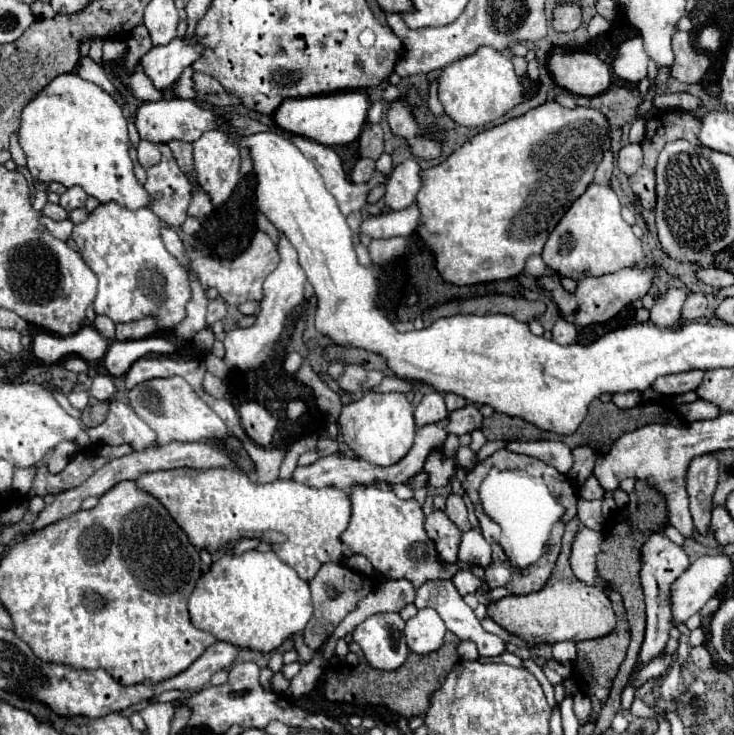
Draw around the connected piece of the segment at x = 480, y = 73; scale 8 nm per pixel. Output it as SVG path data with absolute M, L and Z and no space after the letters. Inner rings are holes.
M479 47L477 53L459 59L443 69L439 77L439 101L445 113L459 125L483 127L509 113L525 97L521 79L515 75L511 57L491 47Z

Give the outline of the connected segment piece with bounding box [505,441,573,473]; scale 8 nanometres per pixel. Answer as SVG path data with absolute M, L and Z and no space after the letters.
M507 441L507 451L517 455L529 455L555 467L559 473L567 473L573 467L573 451L561 441Z

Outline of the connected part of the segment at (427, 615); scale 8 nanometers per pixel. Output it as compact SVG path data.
M419 609L419 613L413 619L409 619L405 625L405 639L409 651L419 655L437 651L443 645L445 633L447 627L433 609Z

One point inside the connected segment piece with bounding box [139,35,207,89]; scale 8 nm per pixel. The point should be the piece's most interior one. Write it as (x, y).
(164, 64)

